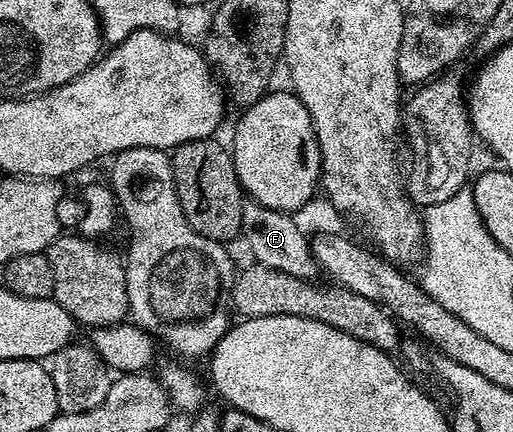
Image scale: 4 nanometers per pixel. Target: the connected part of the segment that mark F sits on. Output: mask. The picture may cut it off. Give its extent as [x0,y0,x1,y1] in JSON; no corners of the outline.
[241,198,320,281]

